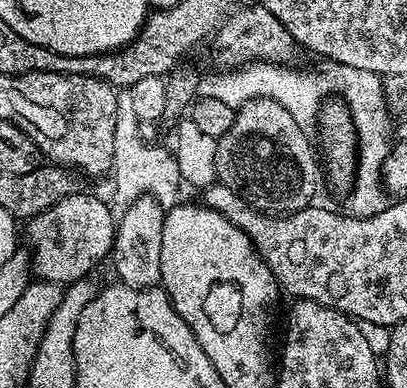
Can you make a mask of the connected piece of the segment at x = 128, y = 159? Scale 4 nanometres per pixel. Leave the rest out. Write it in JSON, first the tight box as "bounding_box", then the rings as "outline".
{"bounding_box":[111,90,182,209],"outline":[[[117,90],[116,95],[116,126],[115,136],[113,138],[113,165],[111,167],[111,177],[114,177],[114,195],[119,202],[119,206],[125,207],[131,201],[140,196],[150,194],[165,209],[169,209],[177,204],[179,200],[178,189],[182,187],[182,180],[178,169],[178,161],[175,154],[168,148],[161,145],[146,144],[140,135],[138,135],[138,126],[140,122],[133,112],[133,96],[121,95]]]}

